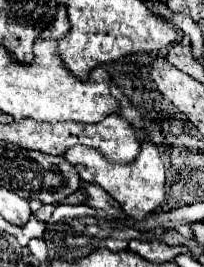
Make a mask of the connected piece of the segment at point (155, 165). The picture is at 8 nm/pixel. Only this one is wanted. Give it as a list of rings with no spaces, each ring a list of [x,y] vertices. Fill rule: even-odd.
[[[147,140],[141,146],[139,158],[131,164],[113,164],[107,162],[97,150],[87,148],[87,146],[73,146],[71,150],[65,152],[65,158],[79,170],[79,176],[87,184],[99,184],[113,200],[117,200],[123,208],[123,212],[129,218],[135,220],[145,220],[149,214],[153,214],[165,200],[165,166],[159,156],[157,146]]]

